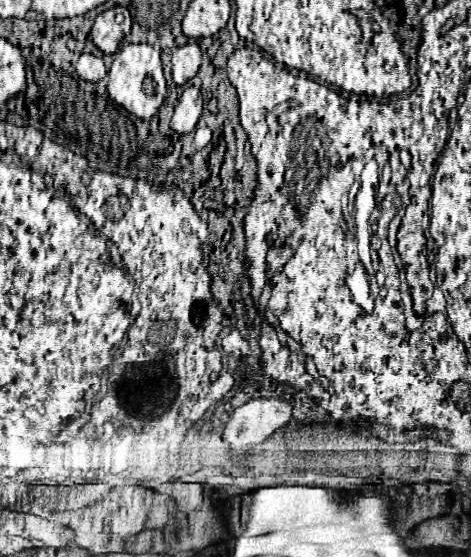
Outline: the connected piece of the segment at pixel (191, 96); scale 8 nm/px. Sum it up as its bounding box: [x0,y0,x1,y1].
[170,87,204,135]

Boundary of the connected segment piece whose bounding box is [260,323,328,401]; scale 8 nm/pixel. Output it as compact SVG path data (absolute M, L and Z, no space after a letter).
M262 323L262 335L260 335L262 371L280 383L290 383L292 387L306 391L316 401L328 395L322 389L320 381L316 381L312 375L306 373L298 355L290 351L288 345L282 343L276 337L276 331L270 327L272 327L270 323Z

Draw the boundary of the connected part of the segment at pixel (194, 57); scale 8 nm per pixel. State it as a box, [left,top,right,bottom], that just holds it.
[172,41,202,85]

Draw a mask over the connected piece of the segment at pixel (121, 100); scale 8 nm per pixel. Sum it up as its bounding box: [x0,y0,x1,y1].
[108,43,166,119]

